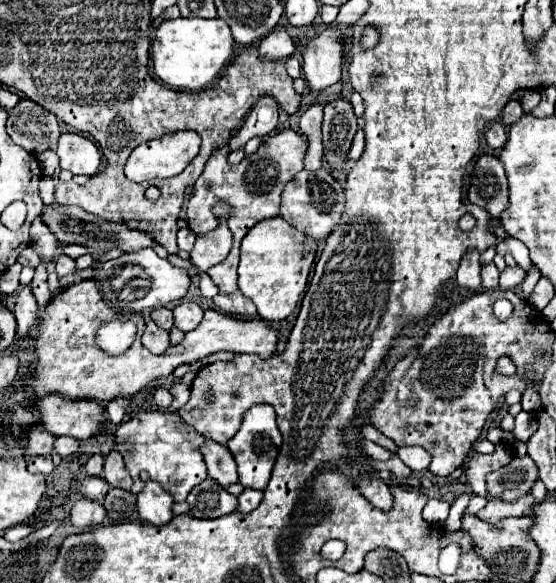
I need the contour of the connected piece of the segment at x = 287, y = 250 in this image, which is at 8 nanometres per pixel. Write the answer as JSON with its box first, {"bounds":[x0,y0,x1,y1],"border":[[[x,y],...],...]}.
{"bounds":[238,216,316,322],"border":[[[282,216],[262,220],[242,240],[238,288],[256,304],[260,318],[270,322],[284,320],[294,312],[298,300],[304,294],[314,256],[316,242],[312,238],[304,238],[304,234],[290,226]]]}

